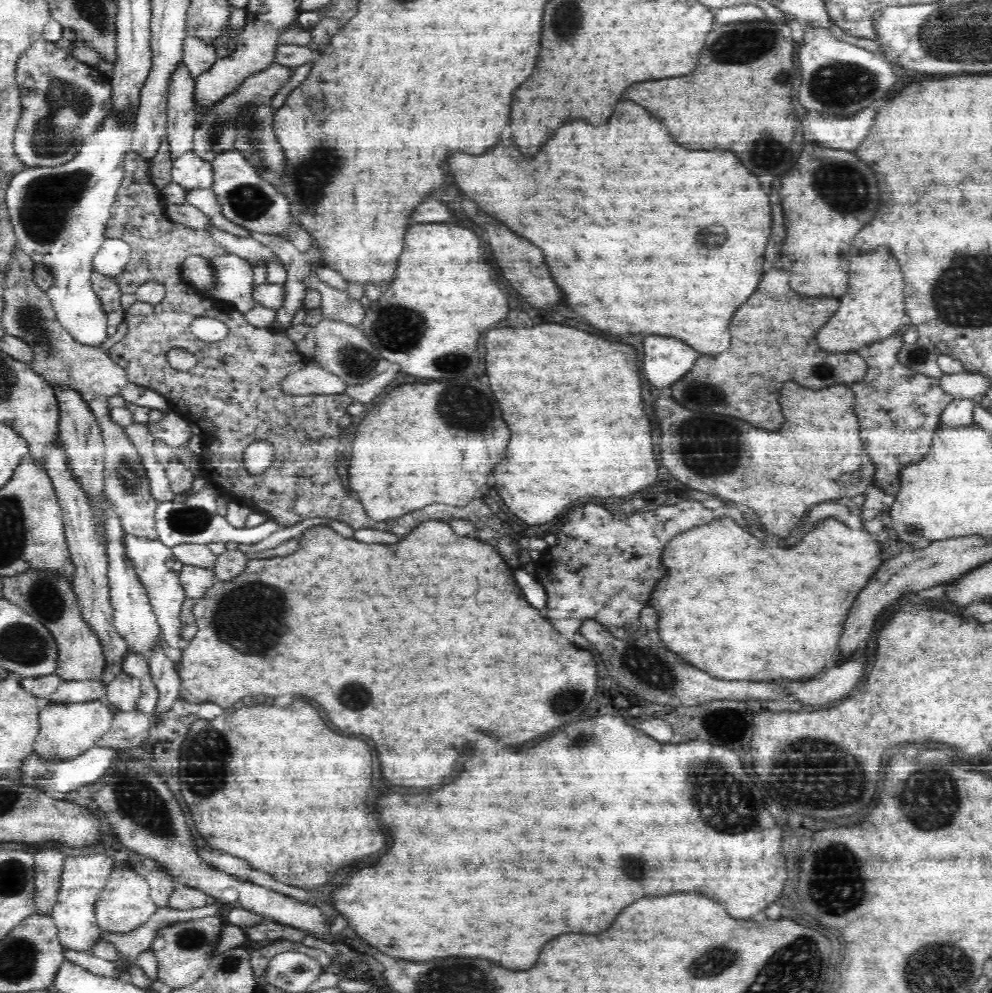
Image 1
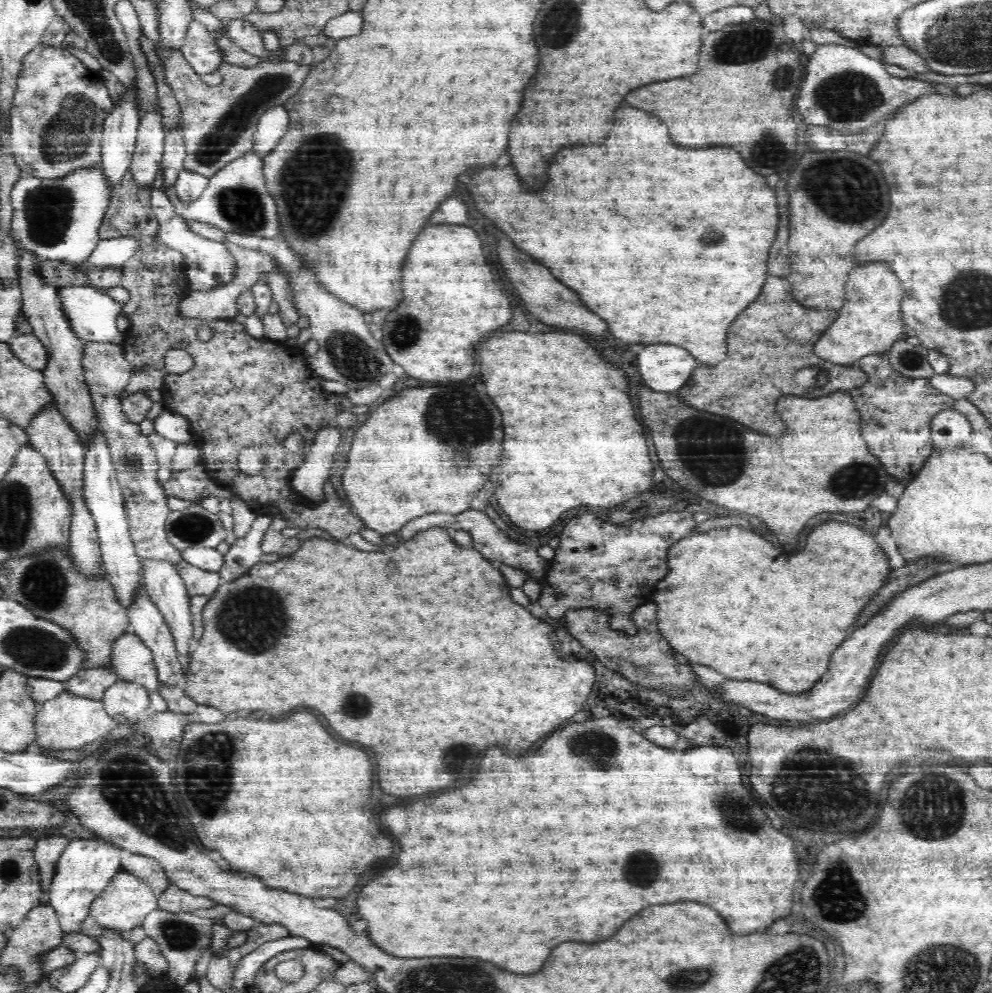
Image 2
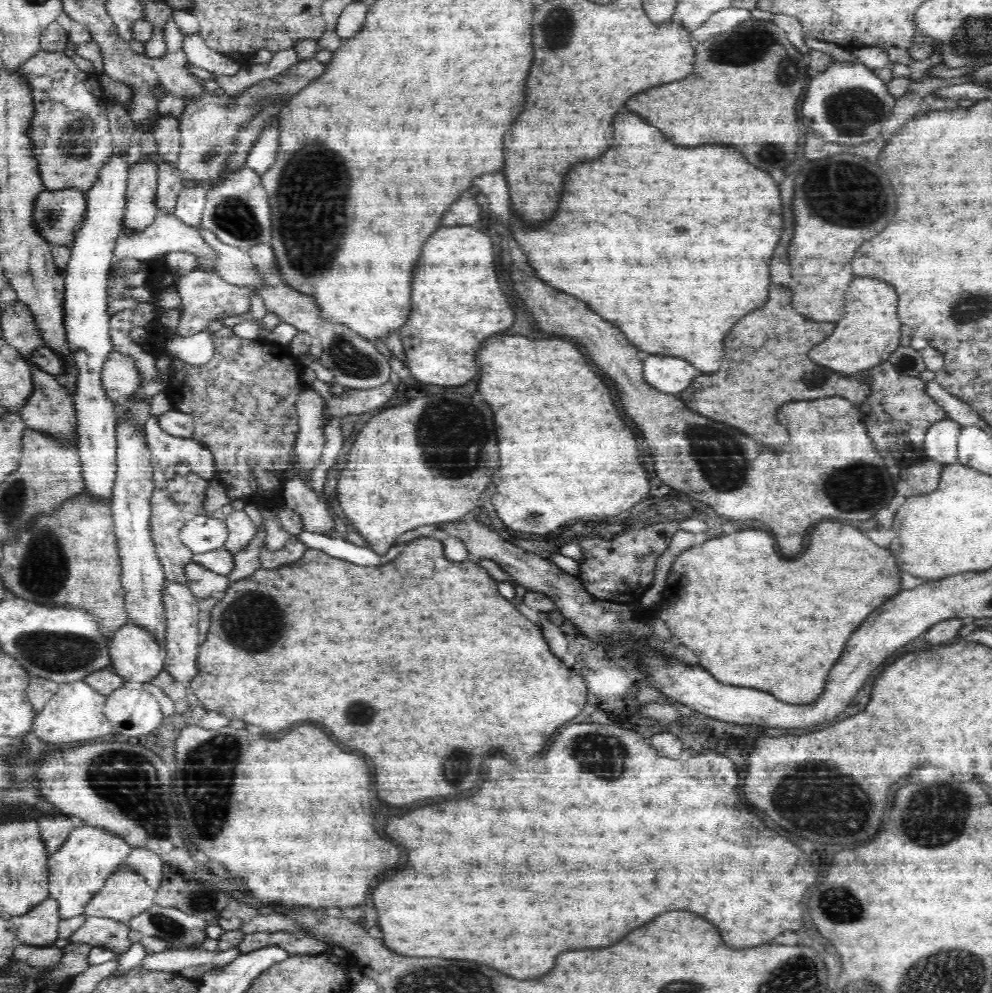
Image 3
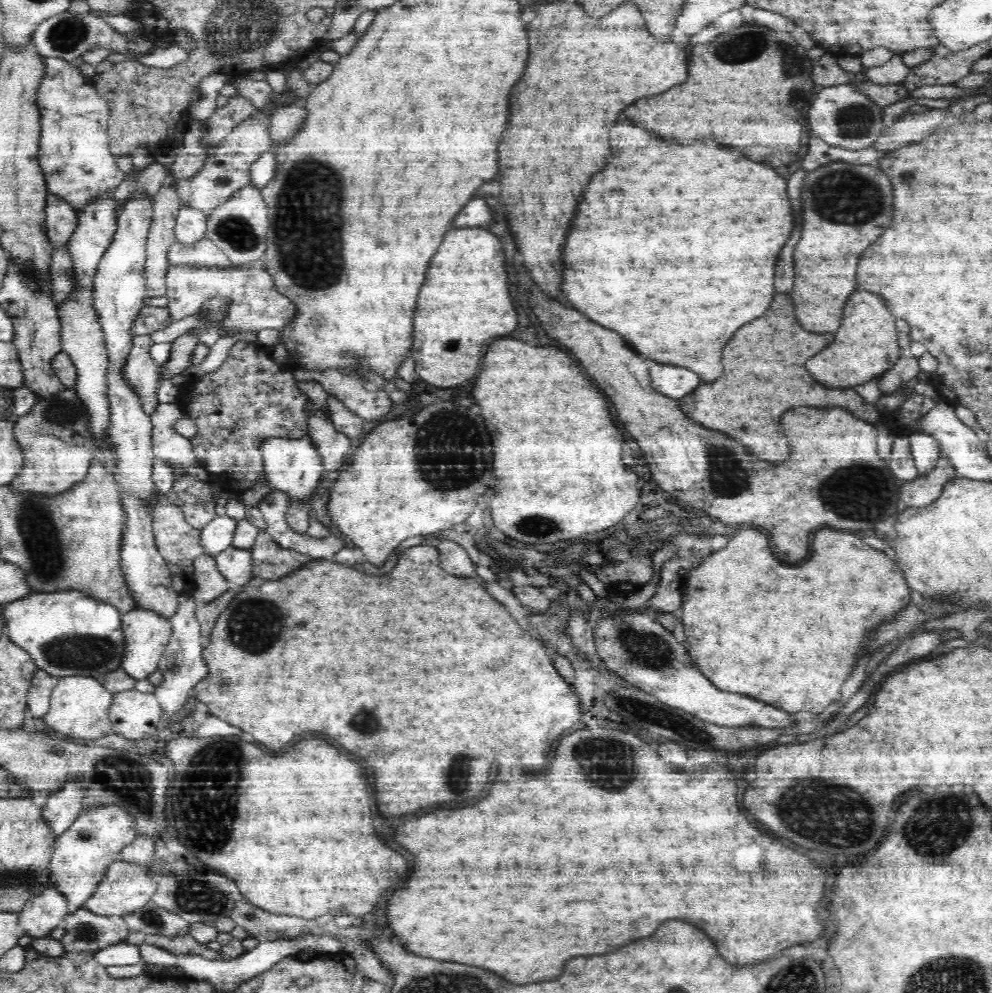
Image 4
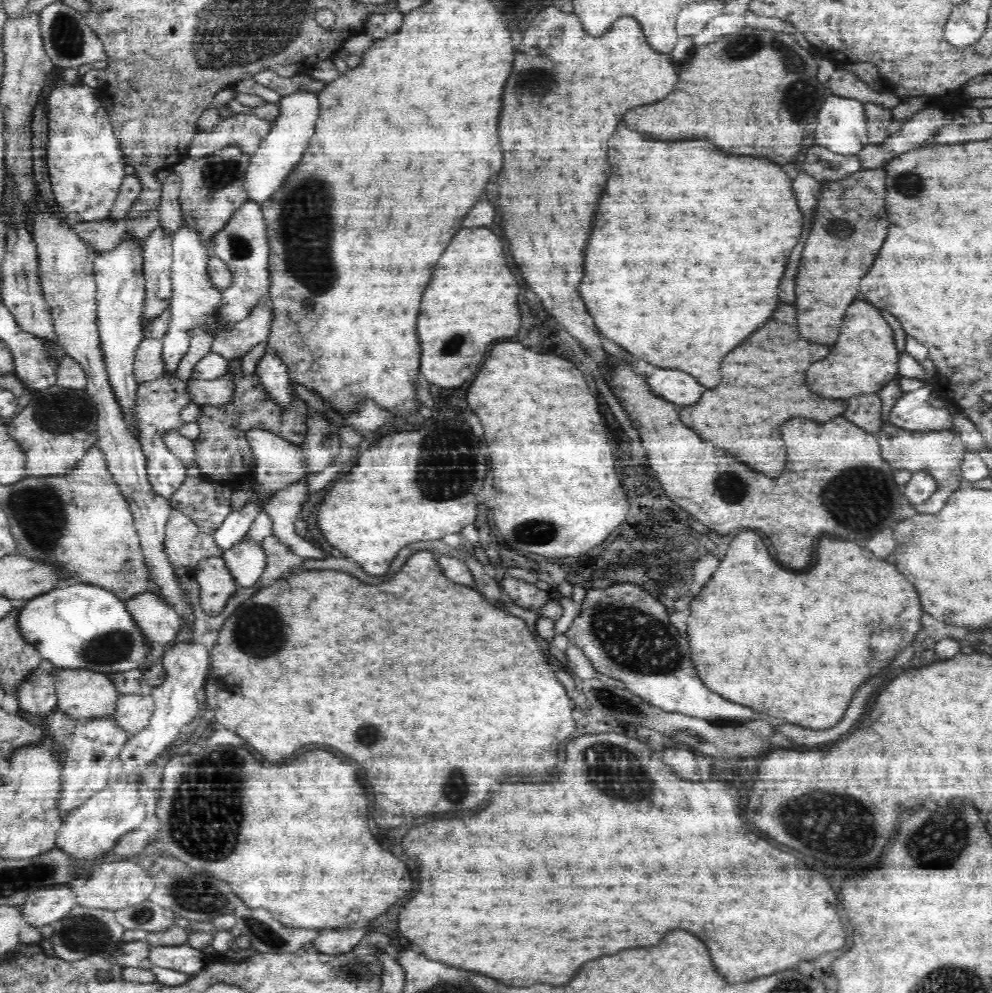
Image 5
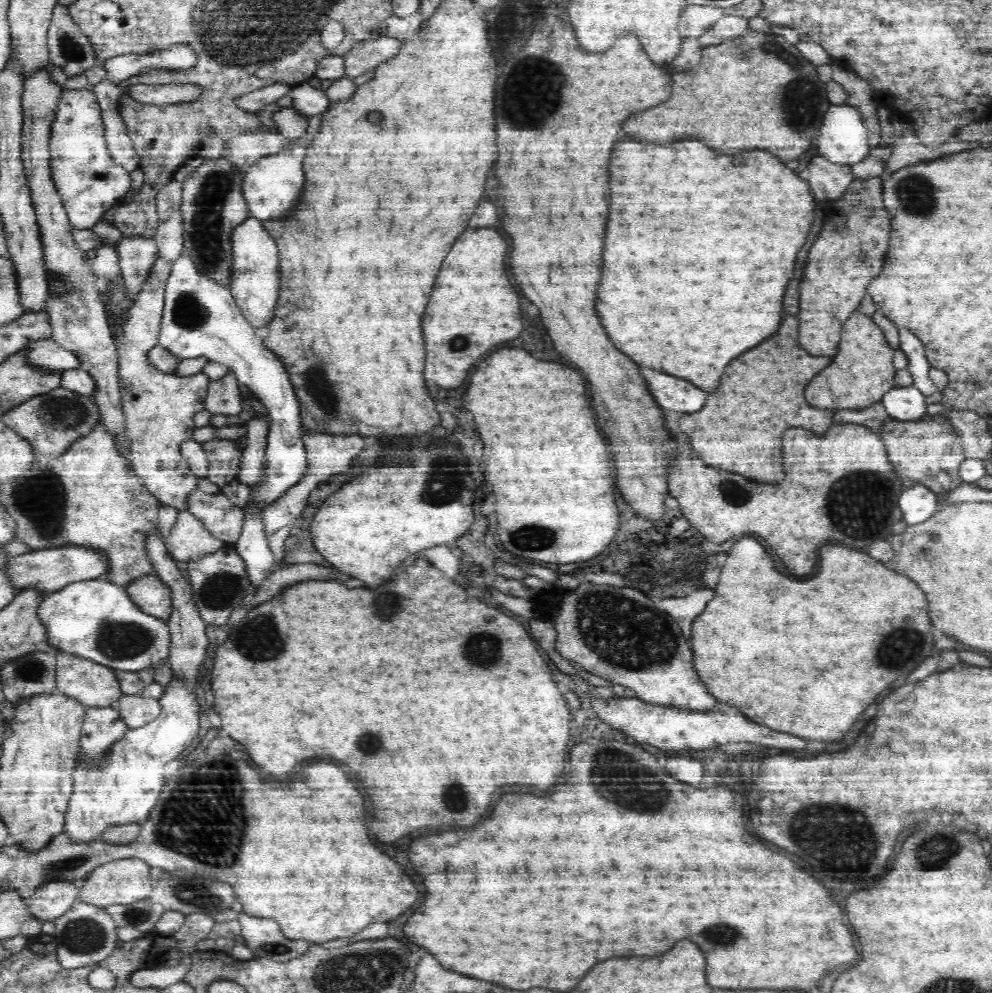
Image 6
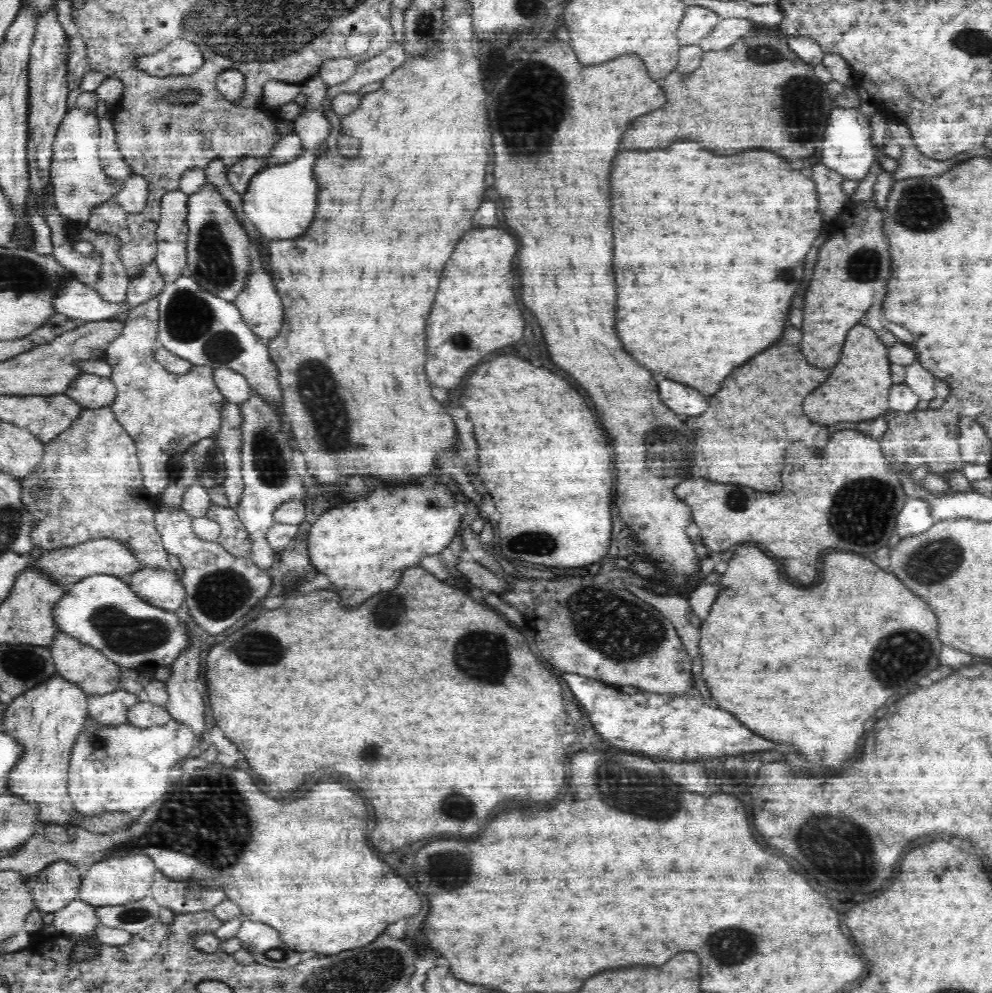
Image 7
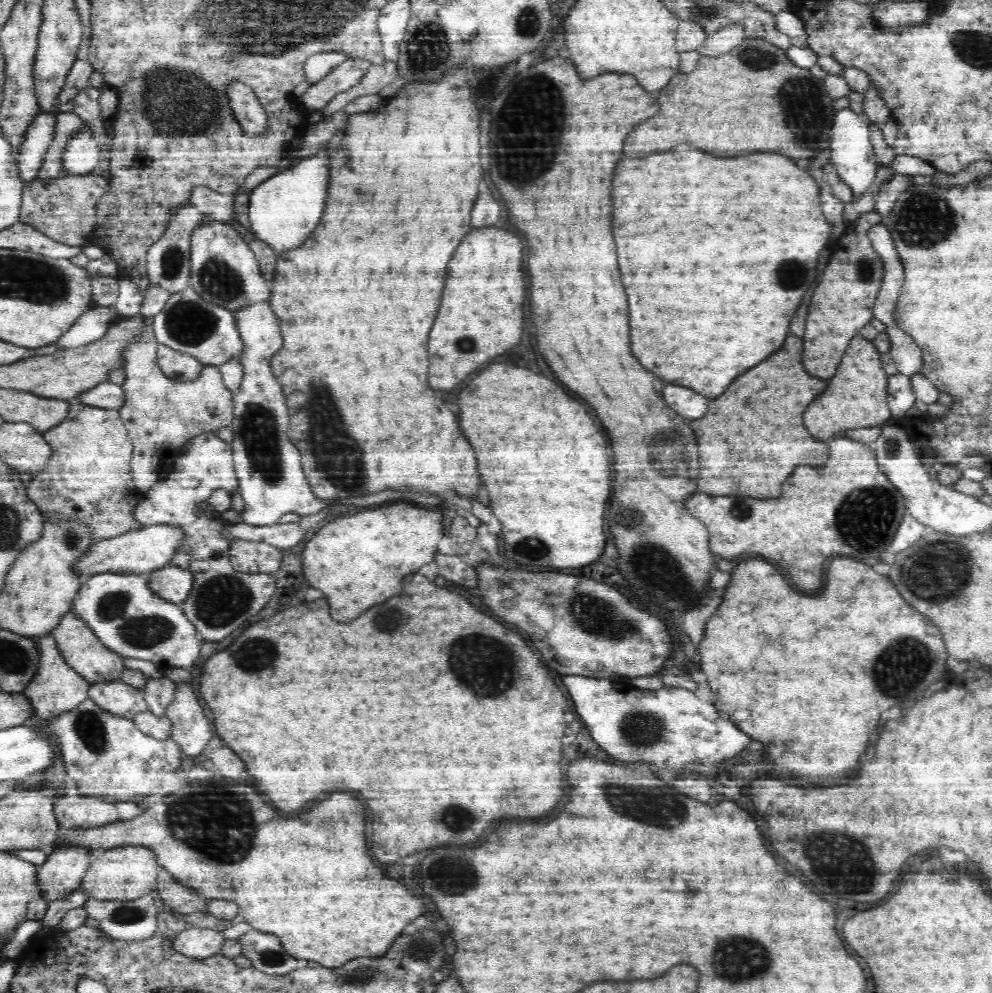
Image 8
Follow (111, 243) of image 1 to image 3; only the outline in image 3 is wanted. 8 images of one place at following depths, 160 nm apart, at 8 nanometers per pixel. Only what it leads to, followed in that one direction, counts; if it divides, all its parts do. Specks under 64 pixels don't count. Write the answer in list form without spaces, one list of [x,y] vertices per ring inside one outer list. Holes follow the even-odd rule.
[[[157,204],[156,214],[150,226],[140,231],[122,232],[116,238],[114,249],[112,249],[114,260],[120,261],[136,259],[145,262],[154,256],[158,256],[158,254],[171,252],[182,252],[192,255],[194,257],[194,269],[204,273],[218,274],[217,264],[221,254],[202,238],[200,226],[192,226],[182,221],[181,218],[176,216],[174,208],[169,210],[169,208],[163,208],[159,204]]]

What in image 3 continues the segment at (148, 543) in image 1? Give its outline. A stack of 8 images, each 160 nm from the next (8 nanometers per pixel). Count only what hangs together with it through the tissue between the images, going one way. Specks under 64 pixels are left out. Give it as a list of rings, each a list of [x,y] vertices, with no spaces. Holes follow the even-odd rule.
[[[166,581],[161,586],[160,600],[164,605],[167,620],[167,650],[164,655],[165,670],[176,680],[190,683],[196,676],[196,656],[198,654],[198,598],[192,594],[184,585],[178,581]]]

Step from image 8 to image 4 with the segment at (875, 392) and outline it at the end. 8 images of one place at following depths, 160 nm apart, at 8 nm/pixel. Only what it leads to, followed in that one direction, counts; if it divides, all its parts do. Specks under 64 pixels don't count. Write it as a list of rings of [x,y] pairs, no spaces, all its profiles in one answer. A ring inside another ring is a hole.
[[[854,290],[848,296],[848,304],[844,306],[840,328],[835,332],[836,338],[833,338],[830,346],[808,358],[808,372],[812,372],[811,375],[823,384],[846,387],[862,384],[878,374],[886,374],[899,357],[896,319],[888,312],[886,300],[880,294]]]

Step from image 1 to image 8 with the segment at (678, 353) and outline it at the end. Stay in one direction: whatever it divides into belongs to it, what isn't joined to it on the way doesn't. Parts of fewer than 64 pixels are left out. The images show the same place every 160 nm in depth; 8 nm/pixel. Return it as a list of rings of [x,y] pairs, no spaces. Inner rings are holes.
[[[666,386],[664,388],[664,400],[666,404],[676,410],[678,414],[686,416],[686,418],[700,418],[708,412],[708,398],[696,394],[690,388],[682,388],[682,386]]]

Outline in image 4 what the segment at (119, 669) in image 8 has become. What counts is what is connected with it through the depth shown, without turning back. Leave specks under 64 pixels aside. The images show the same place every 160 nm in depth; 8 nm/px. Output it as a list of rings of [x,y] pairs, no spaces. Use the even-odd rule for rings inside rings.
[[[85,676],[59,678],[51,692],[50,708],[42,719],[54,732],[68,736],[67,740],[92,742],[113,732],[108,715],[112,698],[113,693],[108,692],[96,679]]]

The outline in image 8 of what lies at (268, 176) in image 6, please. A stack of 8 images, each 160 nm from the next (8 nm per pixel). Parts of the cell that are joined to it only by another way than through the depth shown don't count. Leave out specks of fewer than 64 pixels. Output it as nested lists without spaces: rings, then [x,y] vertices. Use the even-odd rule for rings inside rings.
[[[325,149],[304,157],[287,170],[270,176],[262,184],[258,184],[250,194],[248,212],[251,229],[277,256],[302,246],[308,240],[308,236],[316,230],[324,214],[330,178],[328,160],[331,157]]]

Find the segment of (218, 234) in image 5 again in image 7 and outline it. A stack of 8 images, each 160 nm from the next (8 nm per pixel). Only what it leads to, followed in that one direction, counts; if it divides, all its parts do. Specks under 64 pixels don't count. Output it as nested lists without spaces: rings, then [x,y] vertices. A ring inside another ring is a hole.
[[[249,242],[249,267],[247,268],[247,277],[245,278],[244,288],[241,290],[239,296],[236,296],[234,304],[238,307],[243,321],[247,323],[250,330],[258,338],[261,338],[264,343],[268,343],[281,328],[283,318],[283,301],[280,298],[278,289],[274,281],[274,275],[262,267],[260,262],[260,251],[257,246]]]

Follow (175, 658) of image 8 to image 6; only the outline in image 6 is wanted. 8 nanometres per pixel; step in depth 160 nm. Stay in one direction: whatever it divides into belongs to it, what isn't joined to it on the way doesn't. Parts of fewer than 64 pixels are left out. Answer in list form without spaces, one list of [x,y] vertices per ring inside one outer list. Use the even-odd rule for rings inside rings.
[[[82,580],[64,586],[61,590],[50,592],[41,598],[37,605],[37,620],[45,628],[45,640],[52,650],[59,654],[68,654],[75,658],[88,659],[104,665],[116,672],[138,671],[143,668],[156,667],[164,664],[169,658],[171,636],[168,623],[161,622],[152,615],[146,615],[132,599],[128,598],[126,589],[106,580]]]

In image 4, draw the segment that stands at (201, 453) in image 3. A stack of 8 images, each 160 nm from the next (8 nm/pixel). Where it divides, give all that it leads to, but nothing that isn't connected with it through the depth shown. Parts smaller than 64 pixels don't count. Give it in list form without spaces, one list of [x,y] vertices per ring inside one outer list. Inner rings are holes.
[[[160,403],[150,415],[150,420],[153,428],[153,455],[156,461],[184,468],[199,463],[199,460],[191,440],[172,427],[182,414],[182,409],[176,403]]]

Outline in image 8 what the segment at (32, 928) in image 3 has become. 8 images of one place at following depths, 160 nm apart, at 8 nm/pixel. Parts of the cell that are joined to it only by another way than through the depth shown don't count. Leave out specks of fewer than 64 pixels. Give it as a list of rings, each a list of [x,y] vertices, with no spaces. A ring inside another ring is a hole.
[[[60,847],[47,854],[44,863],[36,866],[41,898],[49,901],[64,898],[80,888],[93,854],[80,847]]]

